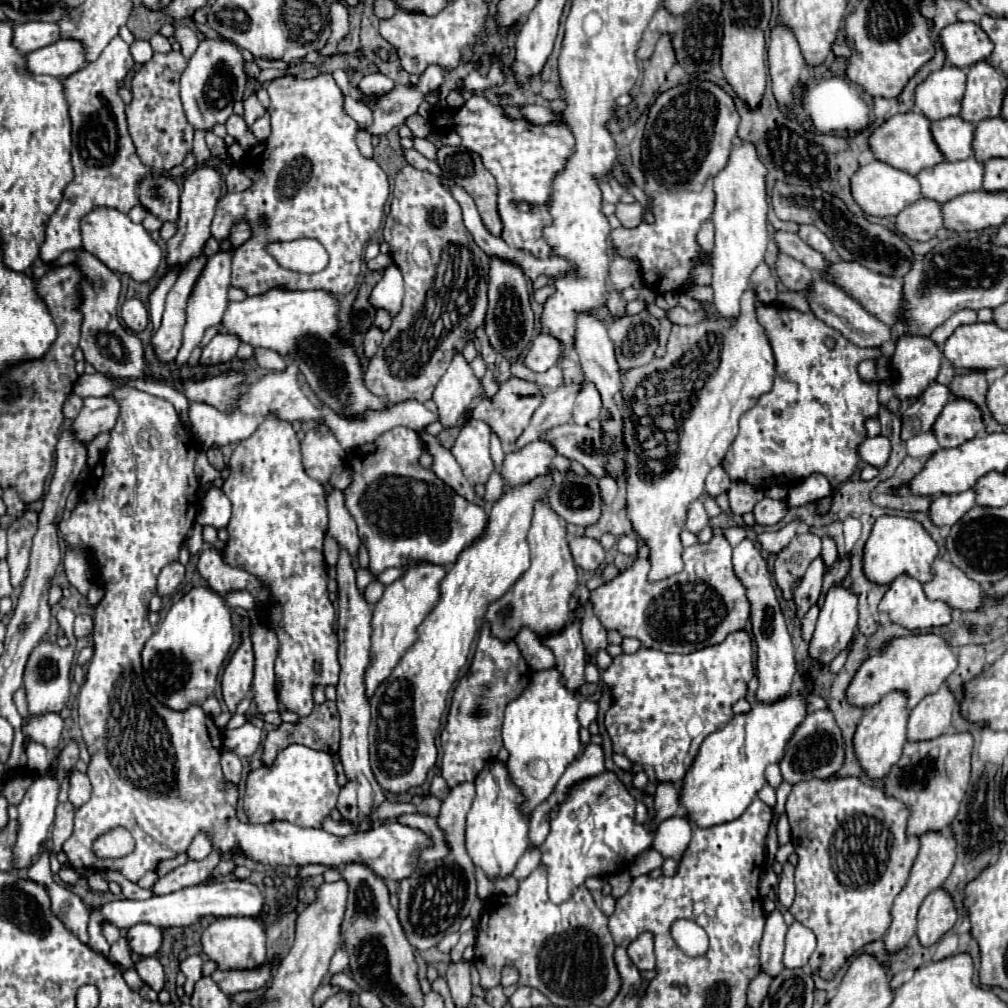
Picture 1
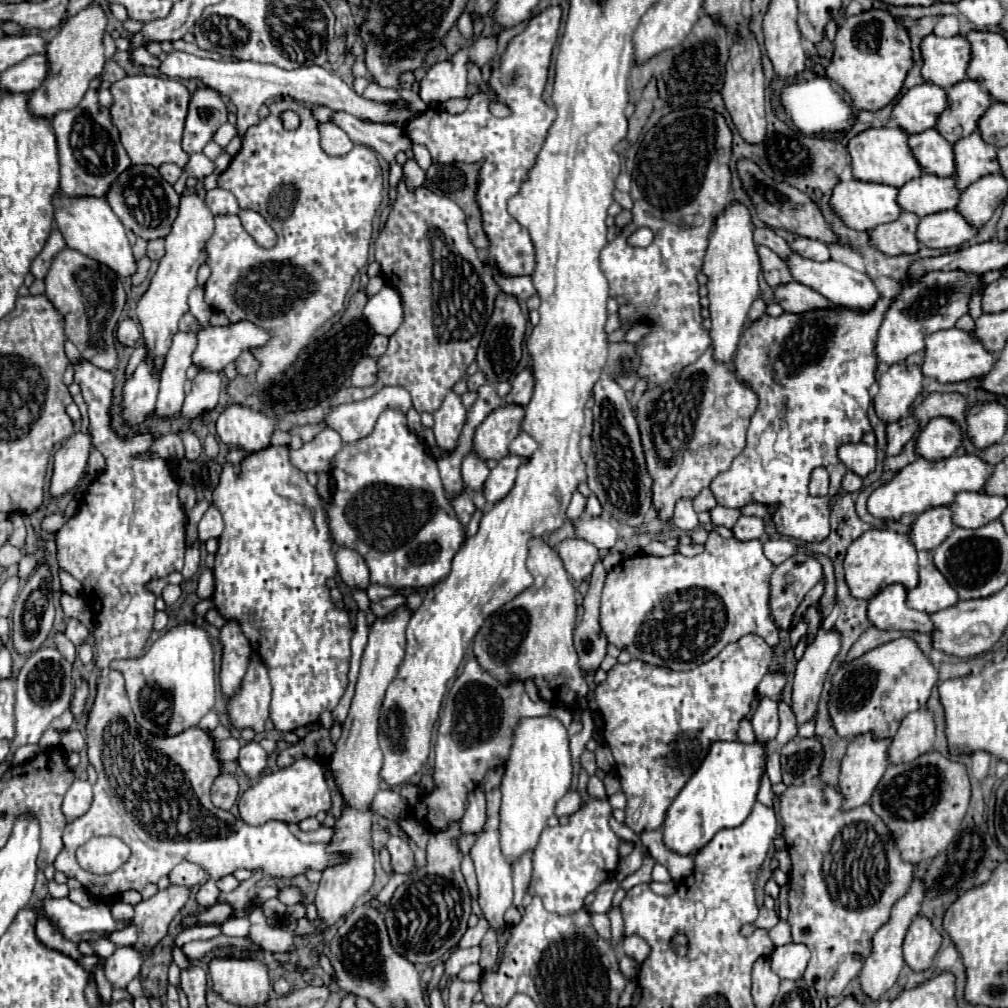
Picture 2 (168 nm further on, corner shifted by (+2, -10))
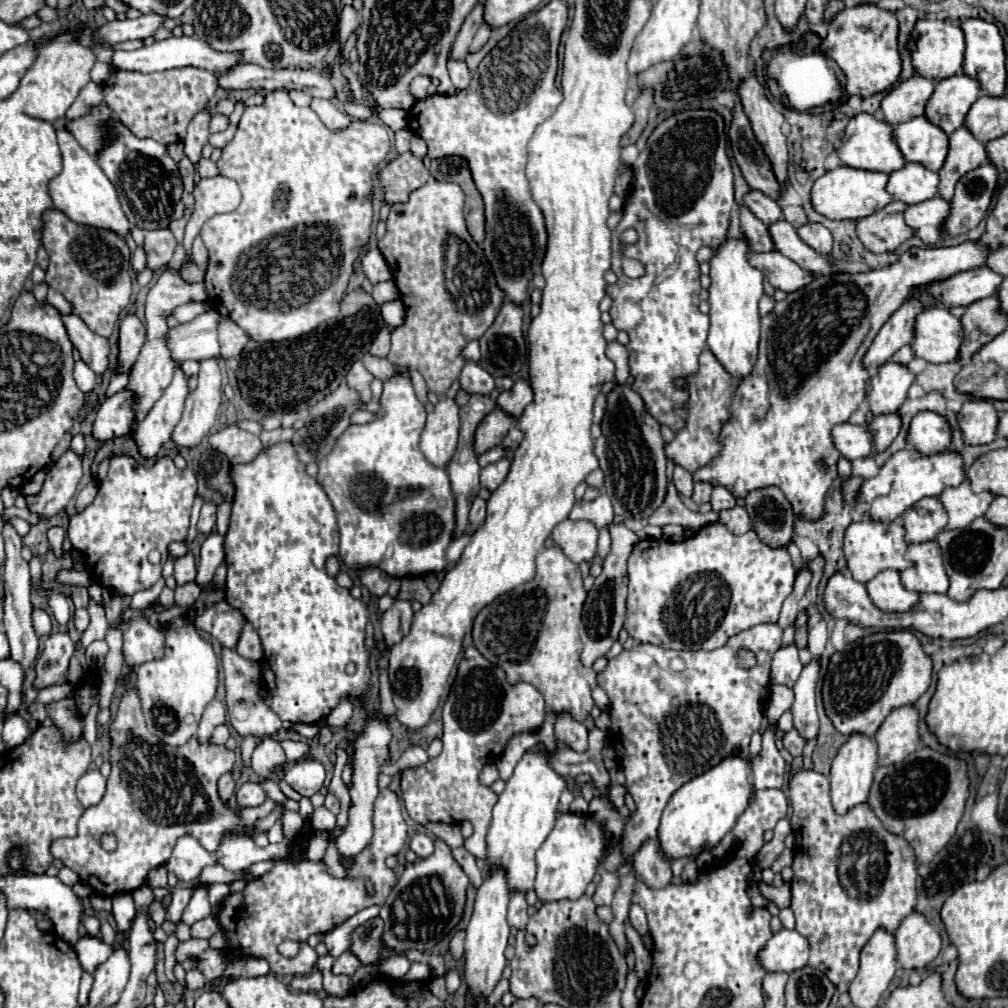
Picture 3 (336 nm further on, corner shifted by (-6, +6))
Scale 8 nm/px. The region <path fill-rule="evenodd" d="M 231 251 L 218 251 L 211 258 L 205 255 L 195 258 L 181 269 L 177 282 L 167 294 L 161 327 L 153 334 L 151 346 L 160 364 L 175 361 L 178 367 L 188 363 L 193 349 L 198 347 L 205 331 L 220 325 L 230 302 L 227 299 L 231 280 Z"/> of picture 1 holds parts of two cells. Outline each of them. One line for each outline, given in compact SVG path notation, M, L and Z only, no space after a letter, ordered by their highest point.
M218 251L214 256L208 258L207 263L203 266L199 278L193 285L191 295L189 296L186 309L186 322L182 333L182 345L175 358L175 364L178 367L185 366L188 363L193 349L198 347L205 331L211 329L212 326L220 325L223 314L227 310L230 302L227 299L228 290L231 280L231 251Z
M205 255L195 258L186 268L181 269L177 282L167 294L161 327L153 334L151 346L160 364L175 361L182 345L182 333L186 322L186 309L193 285L199 278L208 258Z

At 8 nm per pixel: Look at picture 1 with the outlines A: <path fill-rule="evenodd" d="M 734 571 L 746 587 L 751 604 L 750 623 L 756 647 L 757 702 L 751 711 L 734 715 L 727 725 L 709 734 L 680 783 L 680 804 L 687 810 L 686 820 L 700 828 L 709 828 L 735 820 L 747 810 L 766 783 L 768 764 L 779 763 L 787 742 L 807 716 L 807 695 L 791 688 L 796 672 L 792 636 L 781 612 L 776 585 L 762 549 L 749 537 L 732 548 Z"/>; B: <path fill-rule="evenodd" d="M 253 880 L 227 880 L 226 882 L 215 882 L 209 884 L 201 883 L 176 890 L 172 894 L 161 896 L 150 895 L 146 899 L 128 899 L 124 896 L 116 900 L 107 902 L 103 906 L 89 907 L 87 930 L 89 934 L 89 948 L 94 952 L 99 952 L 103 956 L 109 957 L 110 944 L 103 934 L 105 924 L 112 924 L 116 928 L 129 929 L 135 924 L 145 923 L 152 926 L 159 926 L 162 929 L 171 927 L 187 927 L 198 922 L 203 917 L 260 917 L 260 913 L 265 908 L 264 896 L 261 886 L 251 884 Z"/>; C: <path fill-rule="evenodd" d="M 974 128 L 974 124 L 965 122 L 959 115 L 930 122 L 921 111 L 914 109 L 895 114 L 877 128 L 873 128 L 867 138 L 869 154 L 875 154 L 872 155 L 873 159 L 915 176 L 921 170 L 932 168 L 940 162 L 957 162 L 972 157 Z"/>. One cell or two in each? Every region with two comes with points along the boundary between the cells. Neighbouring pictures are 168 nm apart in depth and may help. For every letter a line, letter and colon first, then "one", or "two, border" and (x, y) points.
A: two, border (793, 691), (771, 703), (757, 701)
B: one
C: two, border (931, 122), (931, 136), (944, 160)

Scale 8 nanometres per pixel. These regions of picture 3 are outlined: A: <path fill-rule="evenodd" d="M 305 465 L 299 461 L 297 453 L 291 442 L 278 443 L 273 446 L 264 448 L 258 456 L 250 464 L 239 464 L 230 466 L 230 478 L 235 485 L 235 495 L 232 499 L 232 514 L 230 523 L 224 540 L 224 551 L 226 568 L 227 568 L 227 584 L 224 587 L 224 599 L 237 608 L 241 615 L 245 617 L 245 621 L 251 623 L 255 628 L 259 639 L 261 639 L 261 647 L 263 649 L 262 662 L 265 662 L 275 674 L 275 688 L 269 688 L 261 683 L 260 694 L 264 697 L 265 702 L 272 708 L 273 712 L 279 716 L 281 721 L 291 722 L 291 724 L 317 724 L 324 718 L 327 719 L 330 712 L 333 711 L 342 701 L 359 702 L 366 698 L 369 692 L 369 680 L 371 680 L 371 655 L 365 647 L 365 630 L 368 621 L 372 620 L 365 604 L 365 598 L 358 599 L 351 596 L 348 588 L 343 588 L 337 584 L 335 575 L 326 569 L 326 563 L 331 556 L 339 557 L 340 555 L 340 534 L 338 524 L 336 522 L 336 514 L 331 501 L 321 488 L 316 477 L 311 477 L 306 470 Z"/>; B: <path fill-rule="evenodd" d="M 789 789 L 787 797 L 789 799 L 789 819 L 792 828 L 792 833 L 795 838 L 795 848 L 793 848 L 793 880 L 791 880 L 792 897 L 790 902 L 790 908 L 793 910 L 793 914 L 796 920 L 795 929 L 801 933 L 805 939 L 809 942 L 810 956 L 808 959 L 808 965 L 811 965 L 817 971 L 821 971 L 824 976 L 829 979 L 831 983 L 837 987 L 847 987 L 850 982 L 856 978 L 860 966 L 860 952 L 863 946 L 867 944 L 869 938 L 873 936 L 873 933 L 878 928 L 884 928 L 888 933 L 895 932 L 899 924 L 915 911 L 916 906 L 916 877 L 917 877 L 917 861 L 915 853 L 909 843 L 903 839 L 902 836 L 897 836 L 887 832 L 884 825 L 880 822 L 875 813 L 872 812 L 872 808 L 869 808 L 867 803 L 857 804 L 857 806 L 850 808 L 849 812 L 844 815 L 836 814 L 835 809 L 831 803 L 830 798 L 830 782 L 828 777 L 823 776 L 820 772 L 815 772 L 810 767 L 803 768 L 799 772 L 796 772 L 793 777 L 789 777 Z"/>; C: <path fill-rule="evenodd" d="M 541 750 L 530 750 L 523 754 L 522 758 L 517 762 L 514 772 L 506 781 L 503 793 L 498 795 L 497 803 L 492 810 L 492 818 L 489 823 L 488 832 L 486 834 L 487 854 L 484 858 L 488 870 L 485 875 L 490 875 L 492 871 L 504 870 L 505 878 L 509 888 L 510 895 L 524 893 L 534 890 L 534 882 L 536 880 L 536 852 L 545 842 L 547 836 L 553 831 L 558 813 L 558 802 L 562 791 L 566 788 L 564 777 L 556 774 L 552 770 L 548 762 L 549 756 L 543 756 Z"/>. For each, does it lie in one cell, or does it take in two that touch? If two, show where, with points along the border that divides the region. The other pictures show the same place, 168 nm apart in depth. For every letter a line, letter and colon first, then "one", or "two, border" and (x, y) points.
A: one
B: one
C: one

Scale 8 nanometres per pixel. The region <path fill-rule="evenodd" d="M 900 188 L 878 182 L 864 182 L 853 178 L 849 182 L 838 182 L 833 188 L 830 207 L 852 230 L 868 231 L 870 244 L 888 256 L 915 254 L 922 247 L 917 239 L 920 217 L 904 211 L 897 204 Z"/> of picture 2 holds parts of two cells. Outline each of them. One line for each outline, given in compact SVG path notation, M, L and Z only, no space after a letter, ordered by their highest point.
M853 178L849 182L838 182L833 188L830 207L843 219L843 222L852 230L871 231L881 224L897 220L903 208L897 204L897 196L900 188L878 182L864 182Z
M904 211L897 220L868 231L870 244L888 256L915 254L922 247L917 239L920 217Z

